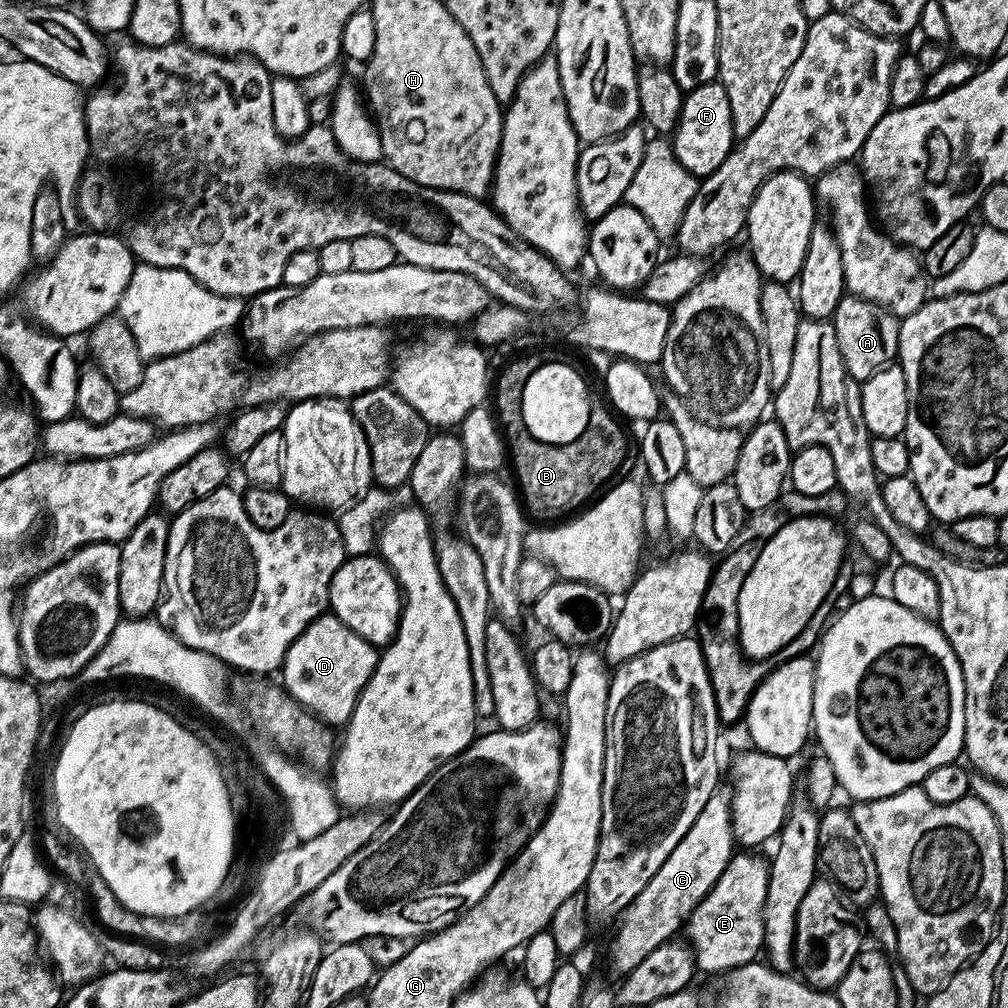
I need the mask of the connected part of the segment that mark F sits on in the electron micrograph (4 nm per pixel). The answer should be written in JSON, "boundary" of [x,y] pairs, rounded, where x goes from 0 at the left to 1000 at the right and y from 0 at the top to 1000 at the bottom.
{"boundary":[[[713,81],[697,83],[680,94],[677,113],[671,122],[671,130],[666,132],[665,142],[673,162],[691,177],[708,173],[708,169],[712,169],[712,165],[720,161],[728,146],[728,136],[724,97],[720,97],[720,89]]]}

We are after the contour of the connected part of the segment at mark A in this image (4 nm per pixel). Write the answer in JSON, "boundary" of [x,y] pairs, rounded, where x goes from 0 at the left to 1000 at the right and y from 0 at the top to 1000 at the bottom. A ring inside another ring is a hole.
{"boundary":[[[838,292],[831,300],[823,319],[829,328],[835,359],[849,378],[861,377],[871,366],[880,365],[890,356],[893,347],[893,317],[875,304],[856,298],[853,294]]]}

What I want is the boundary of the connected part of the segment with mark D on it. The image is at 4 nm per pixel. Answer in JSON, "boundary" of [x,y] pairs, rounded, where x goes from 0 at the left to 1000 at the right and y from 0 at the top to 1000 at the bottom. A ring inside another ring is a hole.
{"boundary":[[[316,611],[288,641],[280,660],[280,682],[295,698],[321,715],[325,720],[344,718],[351,700],[367,677],[375,654],[374,640],[363,637],[334,611]]]}

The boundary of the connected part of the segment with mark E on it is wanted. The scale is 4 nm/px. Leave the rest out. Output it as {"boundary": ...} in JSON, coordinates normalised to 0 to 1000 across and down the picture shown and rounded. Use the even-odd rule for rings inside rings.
{"boundary":[[[734,843],[716,863],[712,875],[692,895],[689,903],[683,908],[681,936],[687,941],[691,961],[697,964],[721,966],[727,960],[740,958],[755,947],[758,940],[758,900],[762,878],[763,854],[754,847]]]}

